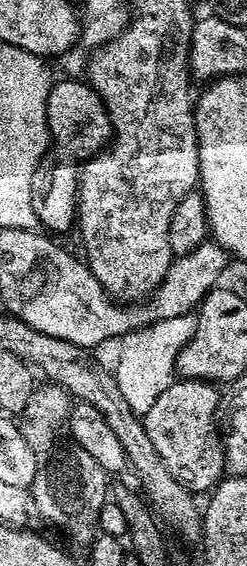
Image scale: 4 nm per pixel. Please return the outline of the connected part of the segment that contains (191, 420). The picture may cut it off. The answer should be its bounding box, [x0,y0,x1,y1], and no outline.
[142,379,226,494]

